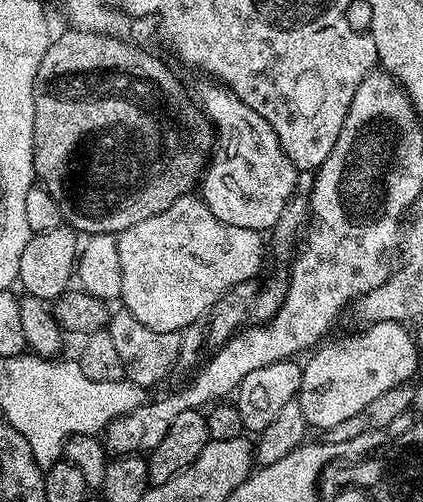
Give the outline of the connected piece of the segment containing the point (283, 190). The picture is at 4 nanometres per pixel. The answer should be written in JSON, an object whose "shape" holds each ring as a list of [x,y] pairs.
{"shape":[[[203,78],[193,88],[193,96],[217,129],[213,151],[201,177],[201,199],[229,226],[245,226],[245,230],[260,234],[266,233],[266,228],[274,229],[297,187],[297,169],[285,154],[273,126],[218,82]]]}

